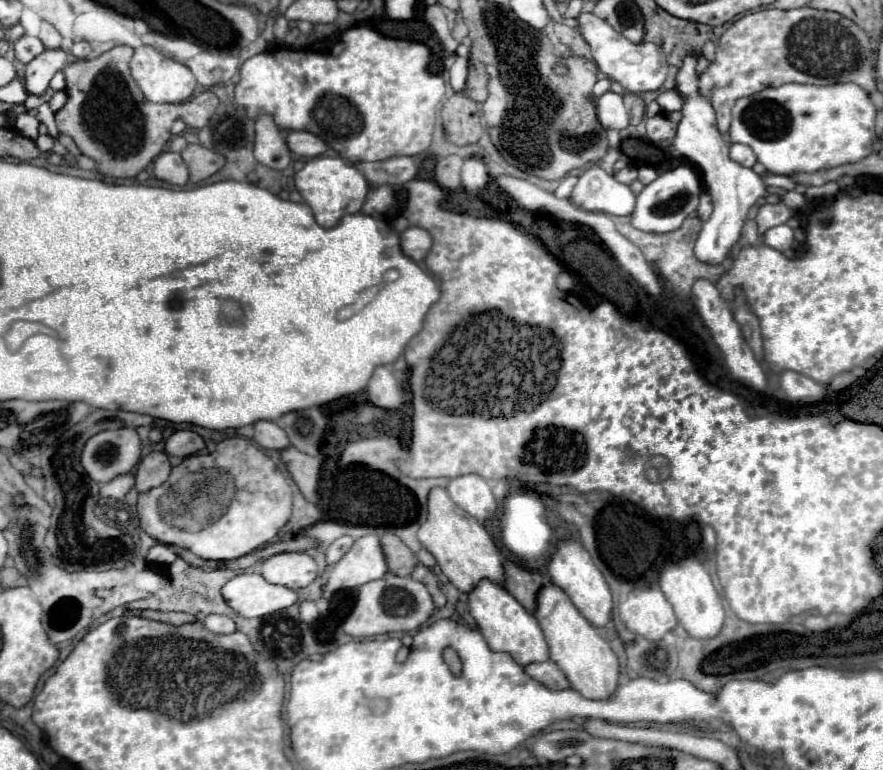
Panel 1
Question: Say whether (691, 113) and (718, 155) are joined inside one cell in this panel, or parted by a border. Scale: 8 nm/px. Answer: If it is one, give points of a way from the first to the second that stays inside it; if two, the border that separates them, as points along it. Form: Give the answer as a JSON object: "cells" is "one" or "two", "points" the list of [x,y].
{"cells":"one","points":[[705,132]]}

